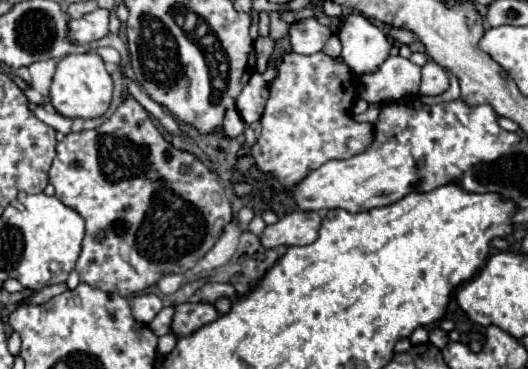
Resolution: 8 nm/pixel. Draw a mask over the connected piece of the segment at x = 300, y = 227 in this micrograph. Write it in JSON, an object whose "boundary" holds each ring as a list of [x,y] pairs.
{"boundary":[[[291,212],[283,216],[277,224],[267,226],[261,234],[261,244],[265,248],[277,246],[305,246],[317,238],[321,218],[317,212]]]}

